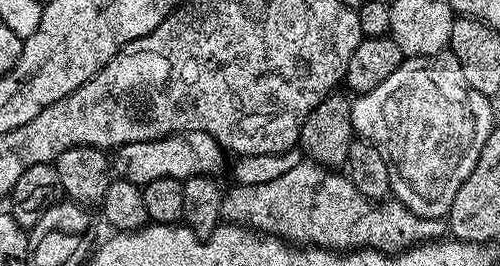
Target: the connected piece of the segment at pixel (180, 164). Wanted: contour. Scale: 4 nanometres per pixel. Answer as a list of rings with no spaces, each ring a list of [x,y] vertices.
[[[175,131],[163,139],[132,141],[117,148],[112,155],[112,171],[115,176],[139,185],[148,181],[160,181],[160,177],[187,179],[193,175],[217,176],[222,167],[224,148],[208,133],[199,131]]]

